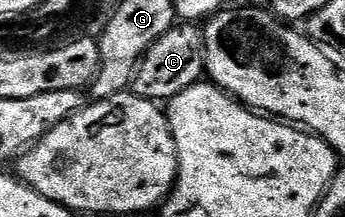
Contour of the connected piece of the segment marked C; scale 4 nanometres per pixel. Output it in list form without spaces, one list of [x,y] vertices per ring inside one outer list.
[[[180,22],[148,48],[132,77],[130,88],[144,100],[167,102],[182,94],[182,90],[201,83],[205,72],[203,31],[195,23]]]

